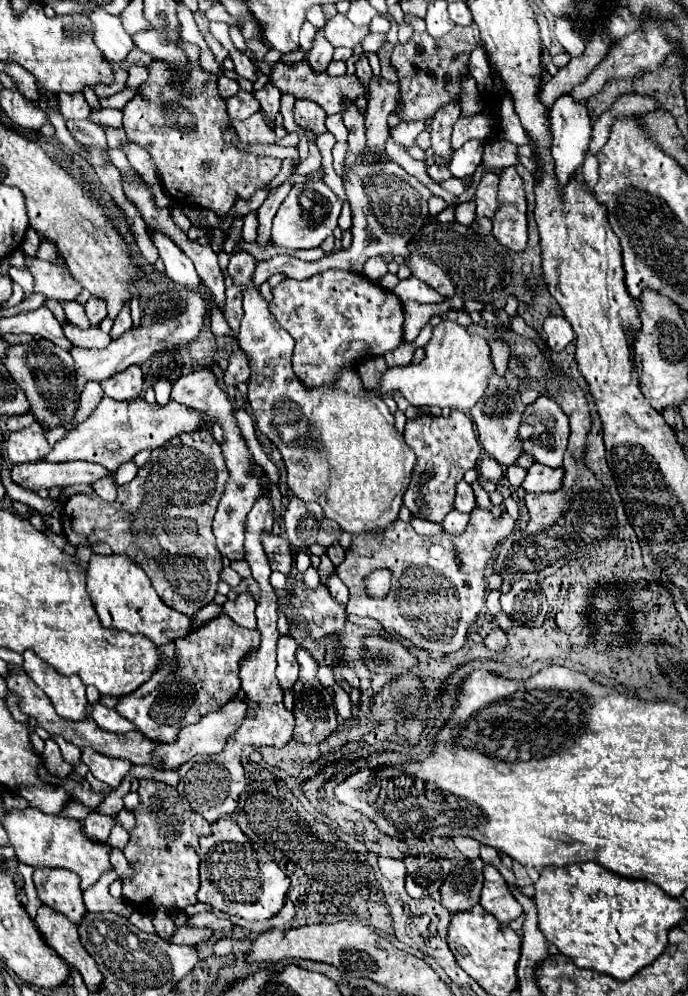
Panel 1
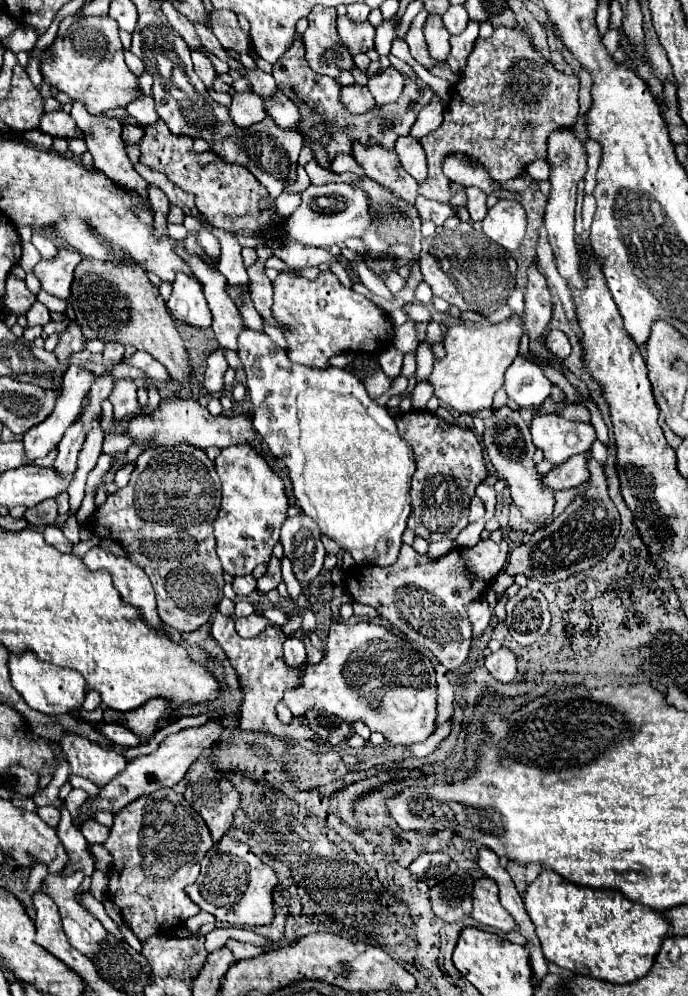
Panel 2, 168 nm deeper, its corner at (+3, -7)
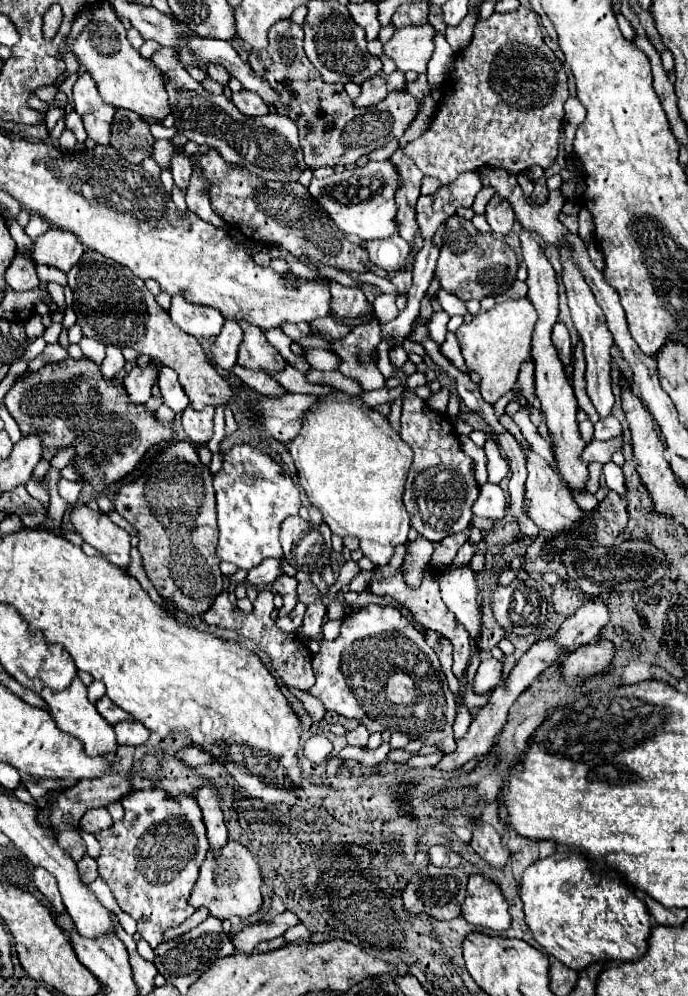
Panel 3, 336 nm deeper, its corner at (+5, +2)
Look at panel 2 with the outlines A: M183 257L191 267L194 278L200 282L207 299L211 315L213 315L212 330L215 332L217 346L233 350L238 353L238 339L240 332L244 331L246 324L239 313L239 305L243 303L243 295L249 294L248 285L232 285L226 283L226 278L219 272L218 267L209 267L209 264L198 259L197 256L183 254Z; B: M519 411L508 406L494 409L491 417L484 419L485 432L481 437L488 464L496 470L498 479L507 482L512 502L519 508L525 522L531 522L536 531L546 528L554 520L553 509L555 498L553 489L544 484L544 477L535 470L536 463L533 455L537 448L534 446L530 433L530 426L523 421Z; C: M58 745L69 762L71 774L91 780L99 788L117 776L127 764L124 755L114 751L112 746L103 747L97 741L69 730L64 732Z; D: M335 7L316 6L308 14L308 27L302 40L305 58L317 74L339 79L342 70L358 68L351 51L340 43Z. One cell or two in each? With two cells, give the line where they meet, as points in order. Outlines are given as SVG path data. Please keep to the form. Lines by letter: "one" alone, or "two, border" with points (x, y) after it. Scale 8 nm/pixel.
A: two, border (226, 283), (225, 293), (238, 306)
B: one
C: one
D: one

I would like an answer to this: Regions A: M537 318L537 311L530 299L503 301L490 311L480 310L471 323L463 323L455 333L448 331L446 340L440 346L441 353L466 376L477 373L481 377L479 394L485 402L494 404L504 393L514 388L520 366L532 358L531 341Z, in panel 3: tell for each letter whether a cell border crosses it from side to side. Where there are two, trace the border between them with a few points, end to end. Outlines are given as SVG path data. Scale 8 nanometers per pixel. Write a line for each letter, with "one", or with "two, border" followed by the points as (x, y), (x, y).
A: two, border (455, 333), (454, 336), (460, 347), (460, 354), (468, 373)

